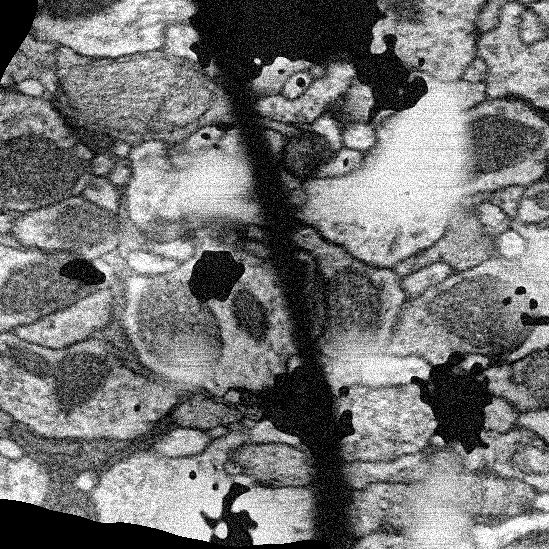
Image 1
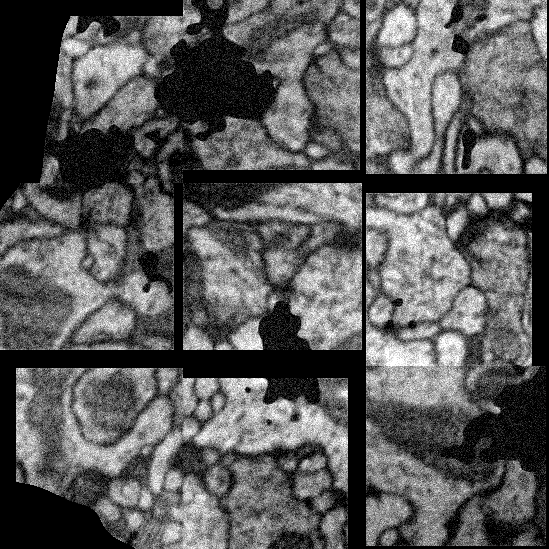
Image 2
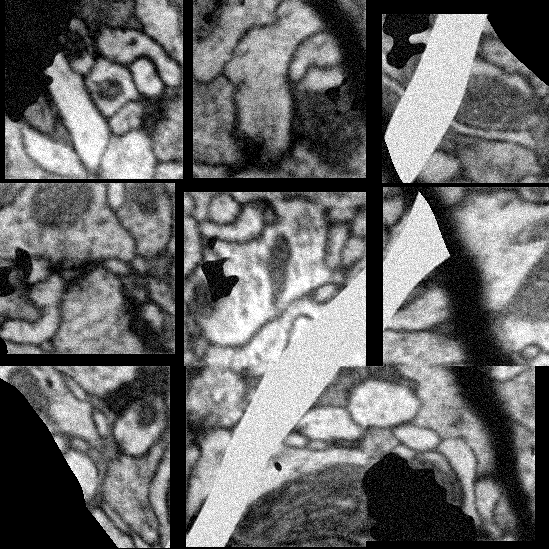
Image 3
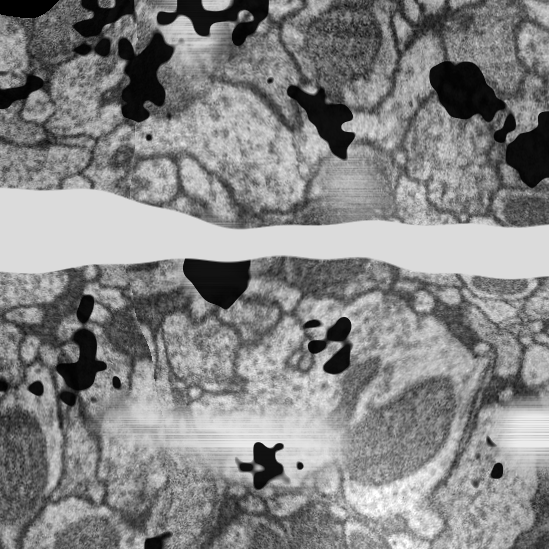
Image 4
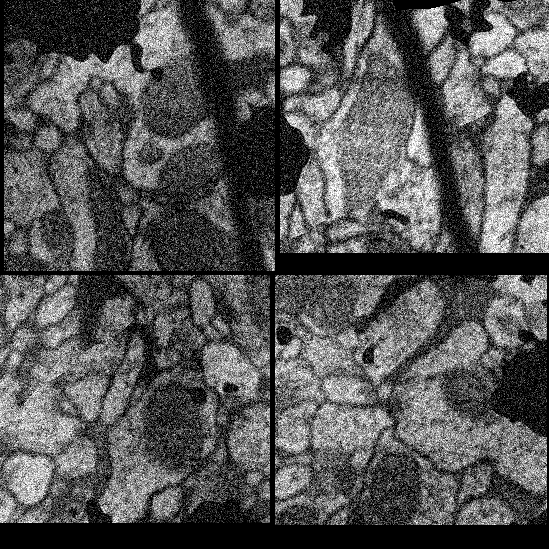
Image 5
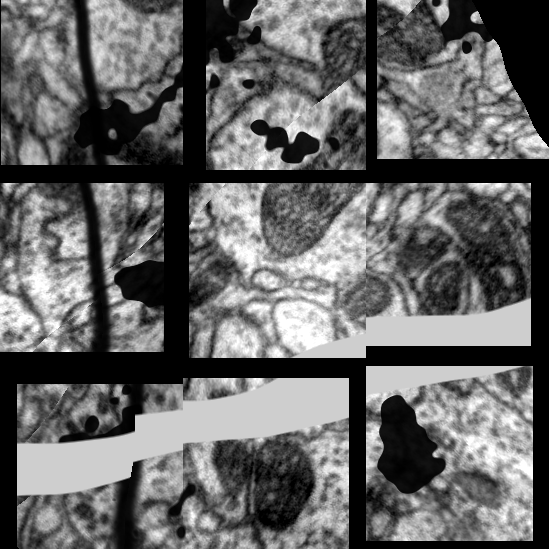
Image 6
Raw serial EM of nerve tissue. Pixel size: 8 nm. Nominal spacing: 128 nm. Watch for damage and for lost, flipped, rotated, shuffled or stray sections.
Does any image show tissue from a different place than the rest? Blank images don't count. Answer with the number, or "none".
6

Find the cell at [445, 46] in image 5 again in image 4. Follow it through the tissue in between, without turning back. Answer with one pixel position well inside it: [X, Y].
[237, 135]

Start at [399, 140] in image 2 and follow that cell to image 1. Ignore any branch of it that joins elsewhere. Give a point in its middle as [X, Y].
[463, 247]

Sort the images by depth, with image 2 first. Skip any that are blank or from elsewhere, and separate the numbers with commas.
2, 3, 4, 1, 5

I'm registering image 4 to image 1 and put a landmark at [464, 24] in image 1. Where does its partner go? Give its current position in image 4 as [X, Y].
[32, 153]

